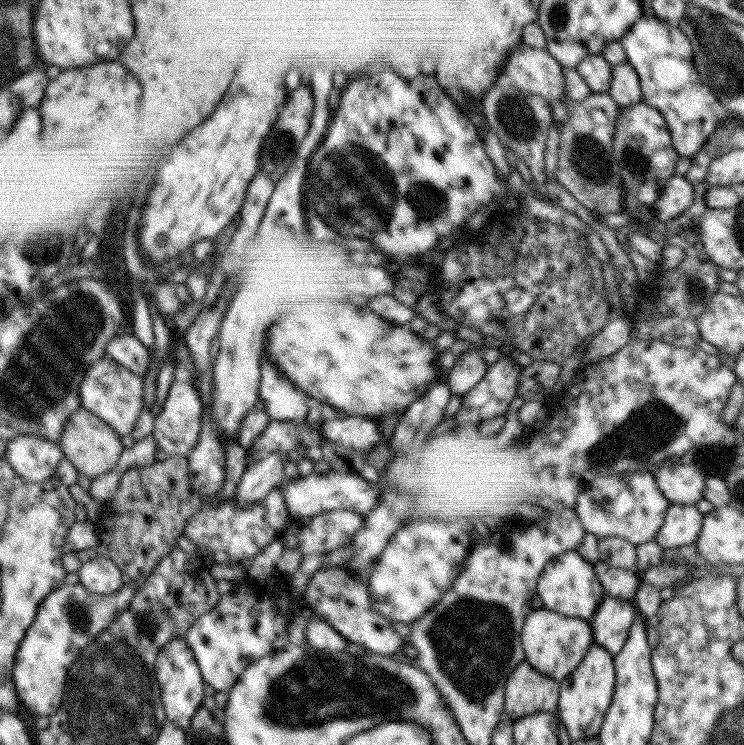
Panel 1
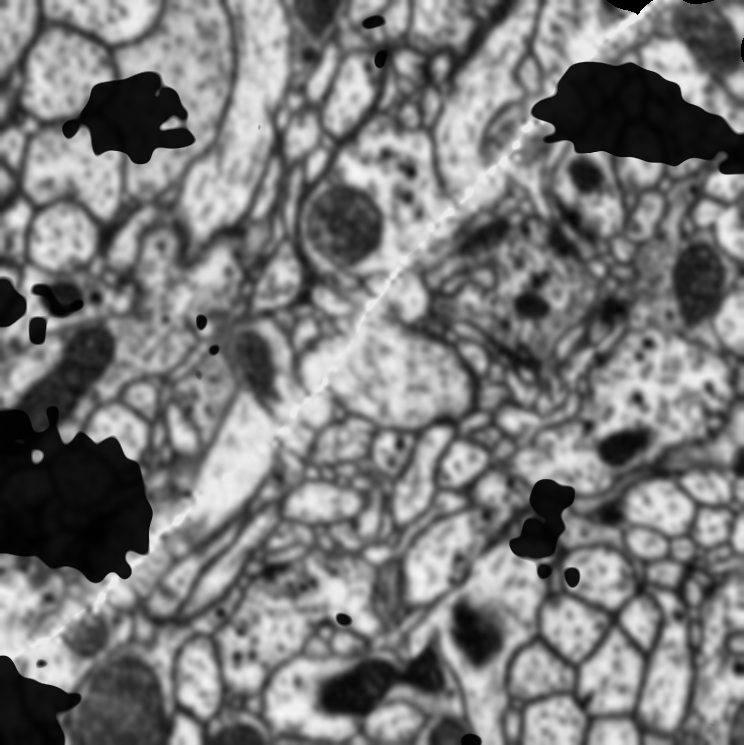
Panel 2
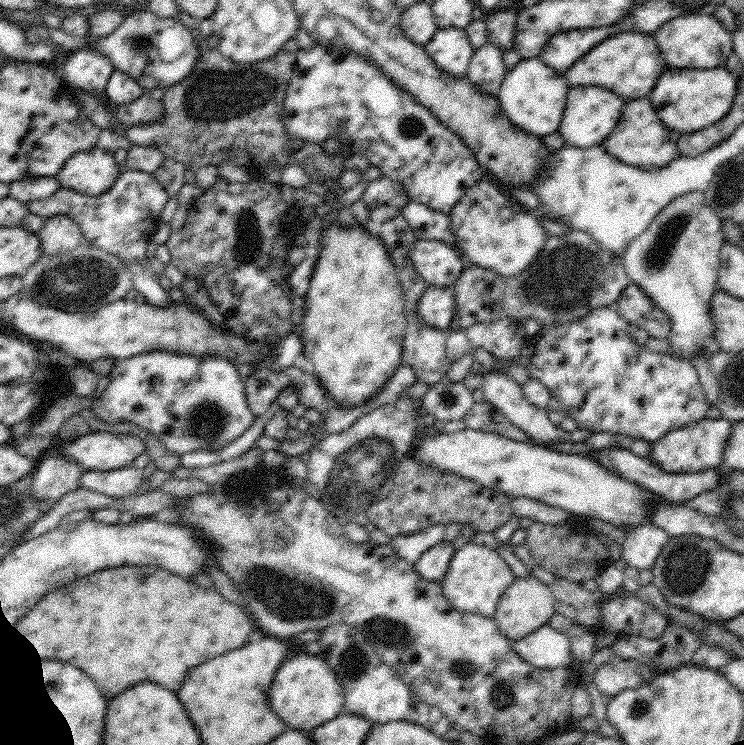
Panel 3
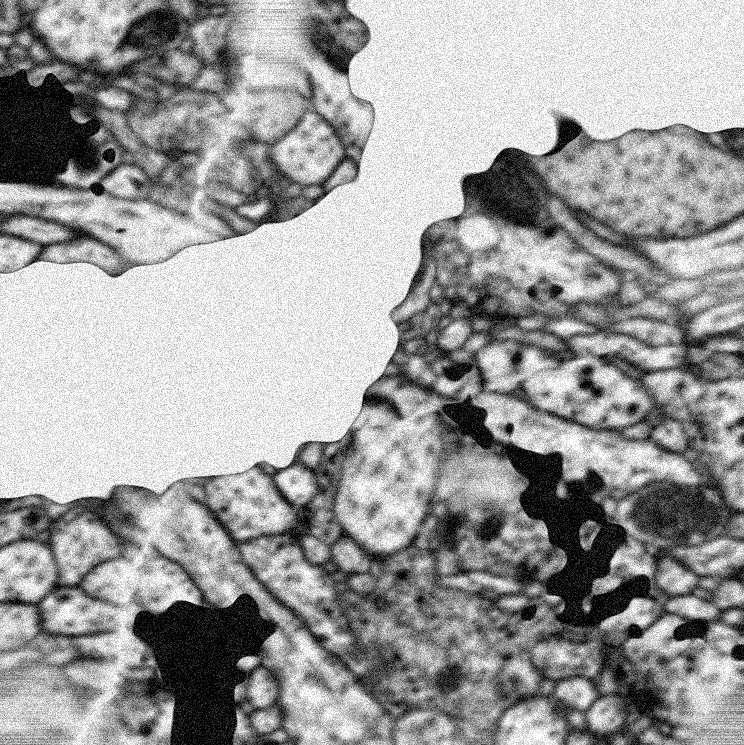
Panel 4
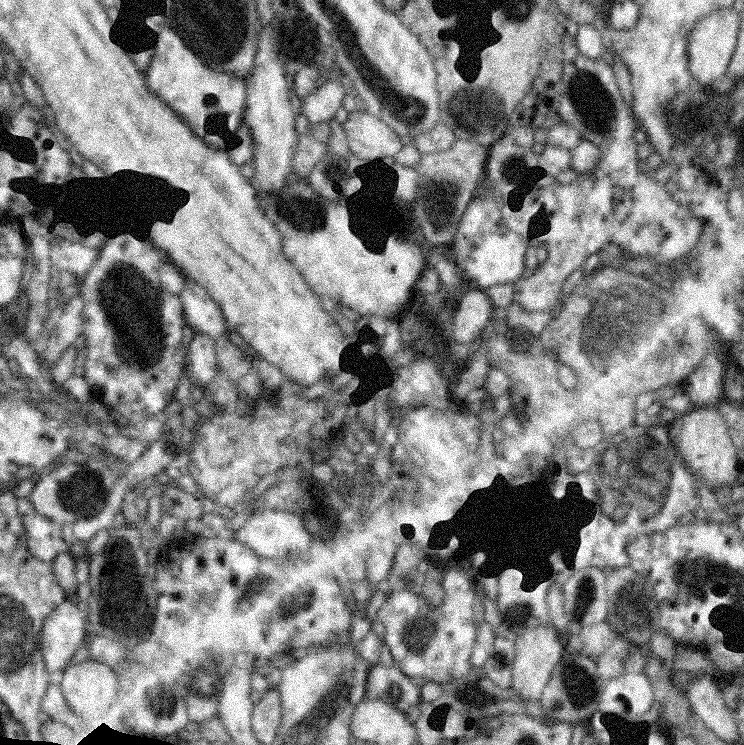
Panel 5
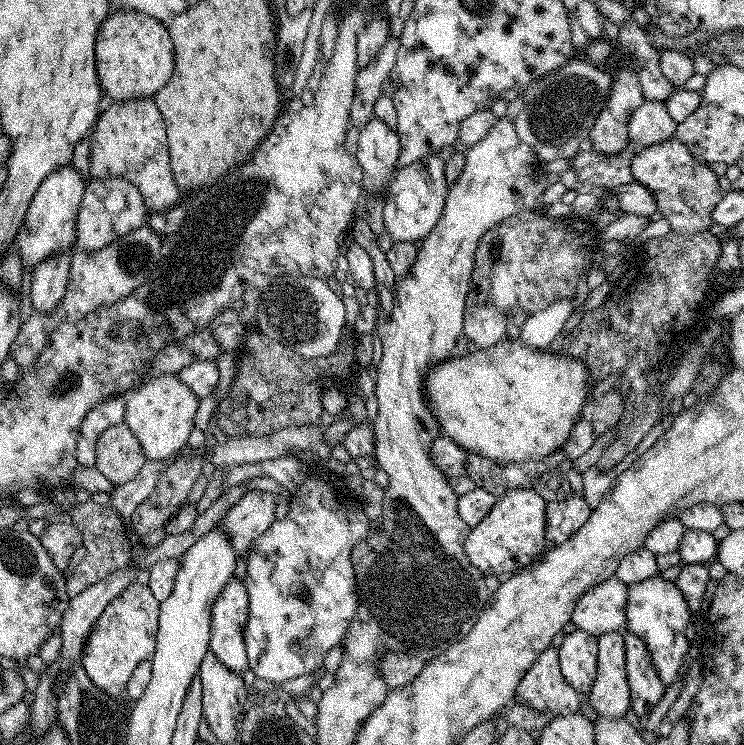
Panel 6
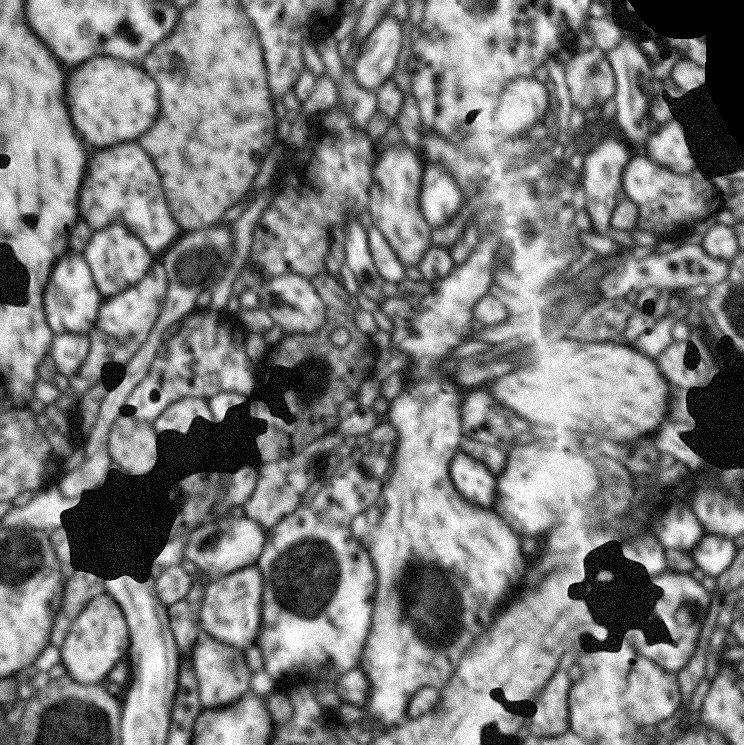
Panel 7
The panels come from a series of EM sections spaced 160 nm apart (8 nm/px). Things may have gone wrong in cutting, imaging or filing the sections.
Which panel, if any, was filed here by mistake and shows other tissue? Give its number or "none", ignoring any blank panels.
5

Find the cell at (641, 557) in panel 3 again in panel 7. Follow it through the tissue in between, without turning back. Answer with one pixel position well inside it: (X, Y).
(174, 584)

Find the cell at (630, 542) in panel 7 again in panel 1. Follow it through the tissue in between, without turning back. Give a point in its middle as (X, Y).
(617, 553)

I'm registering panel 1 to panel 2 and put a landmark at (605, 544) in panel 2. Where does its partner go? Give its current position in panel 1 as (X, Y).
(582, 557)

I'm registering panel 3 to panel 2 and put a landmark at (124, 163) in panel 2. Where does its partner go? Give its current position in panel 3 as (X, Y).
(212, 658)

